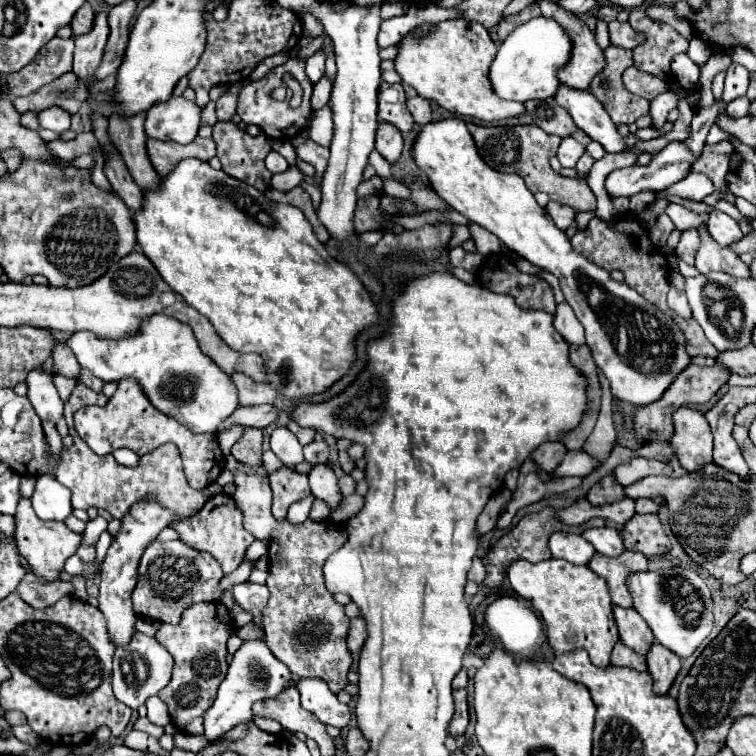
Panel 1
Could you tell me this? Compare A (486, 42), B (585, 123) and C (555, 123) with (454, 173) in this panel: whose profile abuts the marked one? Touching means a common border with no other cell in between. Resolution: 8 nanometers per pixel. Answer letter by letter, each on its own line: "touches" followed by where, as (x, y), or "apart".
A: touches (459, 116)
B: apart
C: apart

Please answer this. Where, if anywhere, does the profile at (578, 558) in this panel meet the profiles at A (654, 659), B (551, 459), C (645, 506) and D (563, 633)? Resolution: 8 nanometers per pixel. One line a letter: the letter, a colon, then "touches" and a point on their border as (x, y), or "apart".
A: apart
B: apart
C: apart
D: touches (569, 562)

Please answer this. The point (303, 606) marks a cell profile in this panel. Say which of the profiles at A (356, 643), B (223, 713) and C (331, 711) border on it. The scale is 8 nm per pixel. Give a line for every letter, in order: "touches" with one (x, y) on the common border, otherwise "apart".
A: touches (346, 637)
B: touches (276, 656)
C: touches (322, 680)

